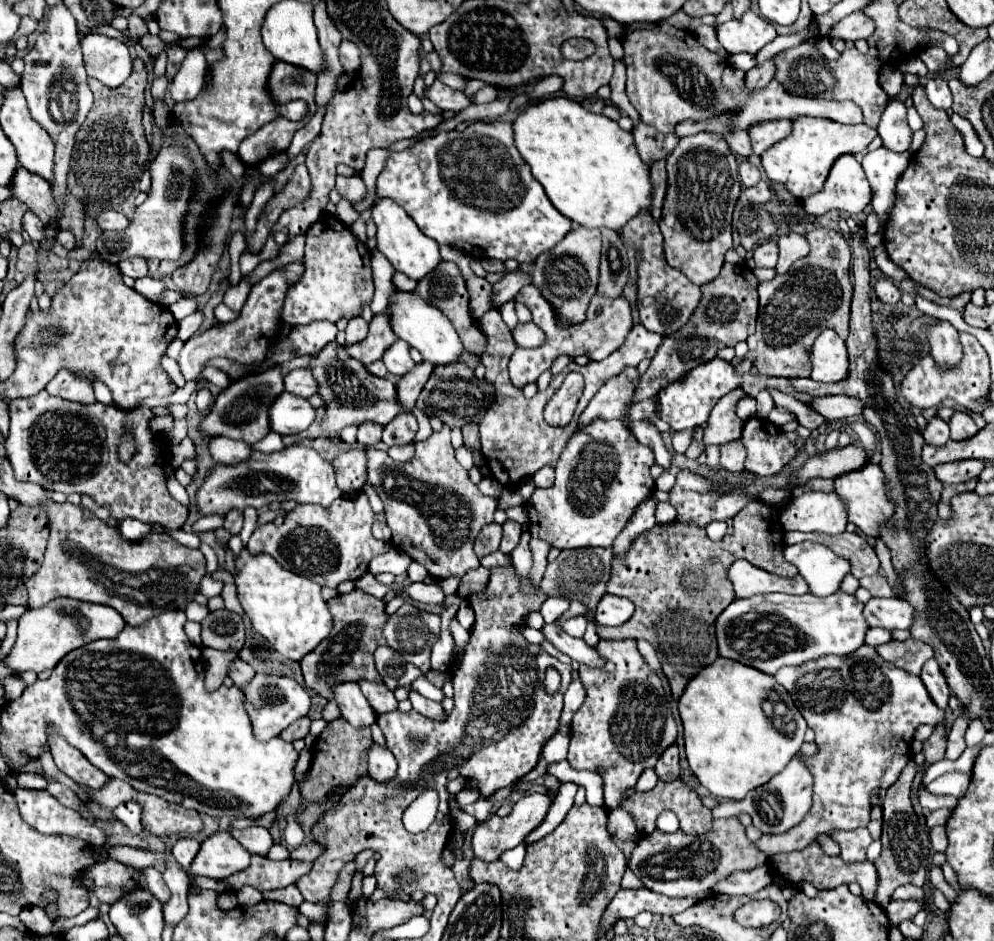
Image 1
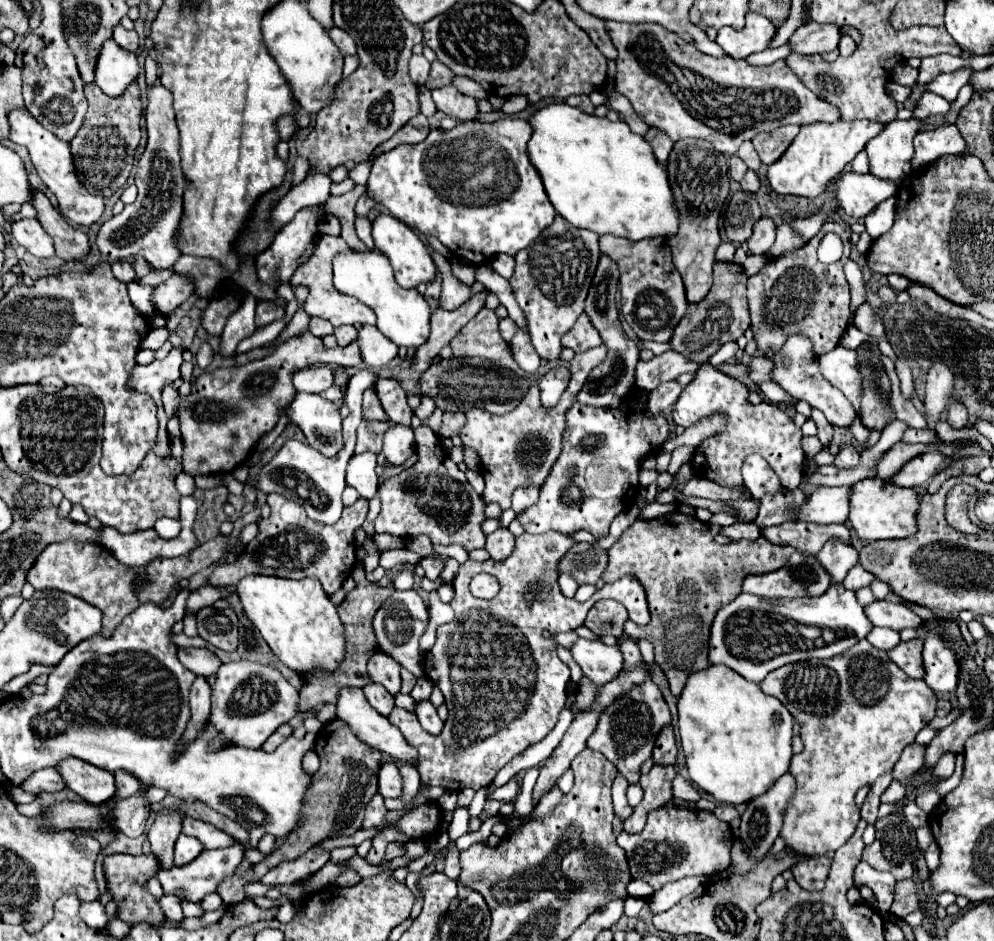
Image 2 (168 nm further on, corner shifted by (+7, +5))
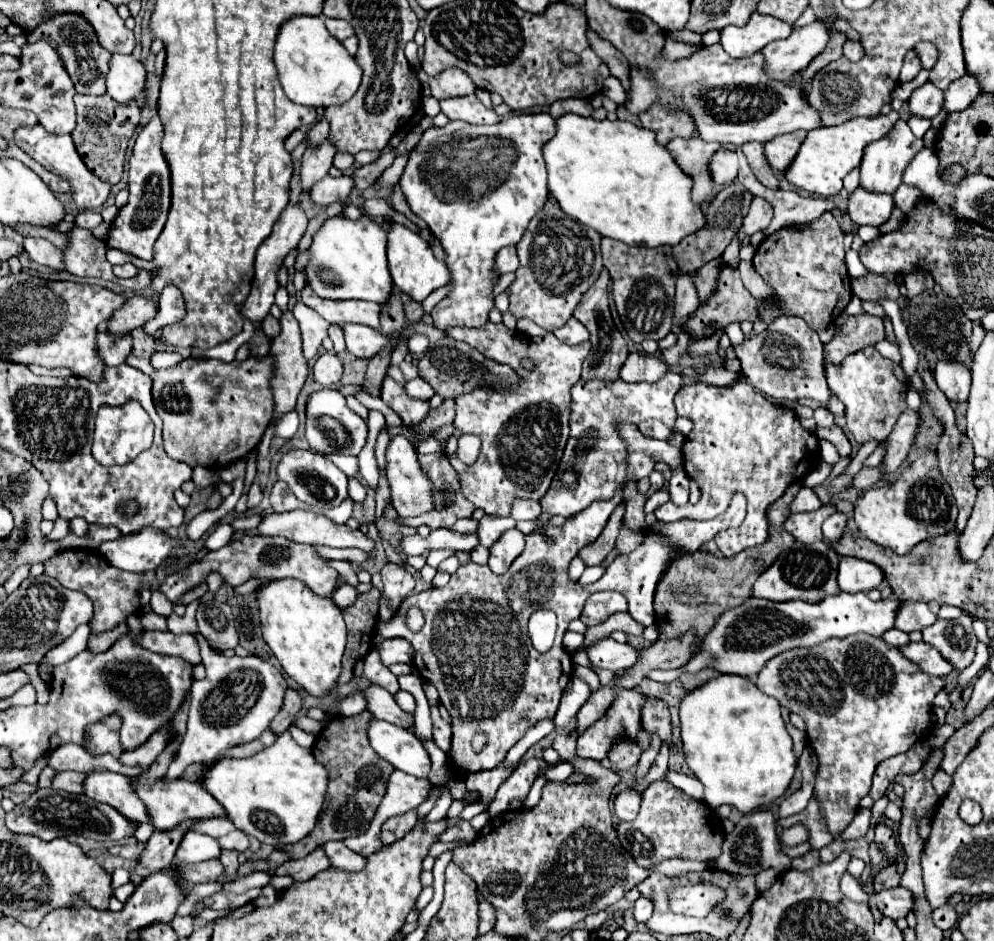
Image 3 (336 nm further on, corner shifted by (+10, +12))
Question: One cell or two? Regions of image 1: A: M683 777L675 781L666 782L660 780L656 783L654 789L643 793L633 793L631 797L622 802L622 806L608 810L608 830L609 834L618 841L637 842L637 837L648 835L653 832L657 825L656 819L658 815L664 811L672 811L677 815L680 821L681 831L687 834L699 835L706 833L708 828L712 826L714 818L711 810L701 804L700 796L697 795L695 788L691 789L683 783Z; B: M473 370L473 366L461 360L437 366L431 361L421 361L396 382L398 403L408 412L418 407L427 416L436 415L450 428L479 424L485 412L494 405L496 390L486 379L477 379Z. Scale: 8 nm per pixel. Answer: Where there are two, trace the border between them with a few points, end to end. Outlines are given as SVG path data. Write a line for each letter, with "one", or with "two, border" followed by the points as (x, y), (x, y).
A: two, border (621, 806), (632, 814), (636, 829), (640, 835)
B: two, border (436, 366), (422, 387), (415, 401), (416, 406)

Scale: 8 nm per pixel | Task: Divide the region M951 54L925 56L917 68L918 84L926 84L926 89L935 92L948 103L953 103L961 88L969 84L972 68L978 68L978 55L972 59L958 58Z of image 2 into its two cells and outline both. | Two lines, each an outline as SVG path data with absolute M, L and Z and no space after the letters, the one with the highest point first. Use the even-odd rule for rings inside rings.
M951 54L925 56L925 58L921 59L921 64L919 68L917 68L919 72L917 83L928 84L928 82L937 78L939 74L954 72L965 66L978 68L978 55L972 56L972 59L963 59L958 57L959 56Z
M969 66L959 68L954 72L945 72L945 74L939 74L937 78L928 82L925 88L935 92L936 95L940 95L948 103L953 103L961 88L965 84L969 84L972 73L975 73L975 71Z

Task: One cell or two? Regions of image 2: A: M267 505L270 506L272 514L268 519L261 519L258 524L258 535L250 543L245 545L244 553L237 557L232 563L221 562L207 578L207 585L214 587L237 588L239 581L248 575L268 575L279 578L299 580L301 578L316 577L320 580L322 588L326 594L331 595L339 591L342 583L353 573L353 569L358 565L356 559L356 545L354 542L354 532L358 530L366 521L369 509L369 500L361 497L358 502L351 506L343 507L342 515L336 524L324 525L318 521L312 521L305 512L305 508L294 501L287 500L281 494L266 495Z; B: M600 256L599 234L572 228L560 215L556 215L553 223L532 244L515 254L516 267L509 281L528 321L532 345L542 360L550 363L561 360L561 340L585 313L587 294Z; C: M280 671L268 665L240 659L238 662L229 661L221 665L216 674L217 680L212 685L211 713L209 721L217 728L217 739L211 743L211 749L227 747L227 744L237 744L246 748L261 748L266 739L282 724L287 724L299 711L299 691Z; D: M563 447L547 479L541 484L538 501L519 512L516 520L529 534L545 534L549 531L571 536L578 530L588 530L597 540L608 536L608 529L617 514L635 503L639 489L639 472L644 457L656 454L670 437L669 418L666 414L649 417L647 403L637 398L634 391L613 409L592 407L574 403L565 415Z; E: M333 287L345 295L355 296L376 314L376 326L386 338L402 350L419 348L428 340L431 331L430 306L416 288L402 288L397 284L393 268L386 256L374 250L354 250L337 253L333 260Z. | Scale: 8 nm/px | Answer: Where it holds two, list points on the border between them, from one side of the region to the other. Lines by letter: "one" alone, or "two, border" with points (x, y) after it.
A: one
B: one
C: one
D: one
E: one

